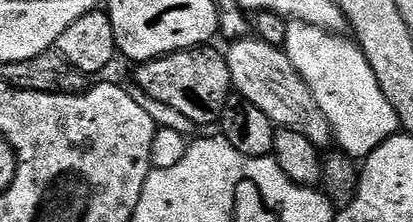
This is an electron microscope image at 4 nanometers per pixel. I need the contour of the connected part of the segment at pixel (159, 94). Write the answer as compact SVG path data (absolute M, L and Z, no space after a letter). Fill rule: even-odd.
M212 47L183 49L180 53L168 53L156 61L145 61L138 66L135 81L138 92L152 97L157 103L171 107L180 115L185 115L196 127L214 126L219 120L229 94L232 92L231 76L224 56Z

